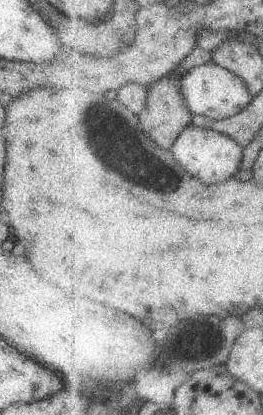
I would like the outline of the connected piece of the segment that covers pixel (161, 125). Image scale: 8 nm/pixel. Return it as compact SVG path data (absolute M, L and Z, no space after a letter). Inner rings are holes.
M177 71L149 86L151 93L149 93L149 103L147 109L140 115L144 131L149 133L161 147L172 150L175 142L185 133L185 129L194 123L194 113L189 109L189 103L183 95L183 79L185 79L185 72Z

